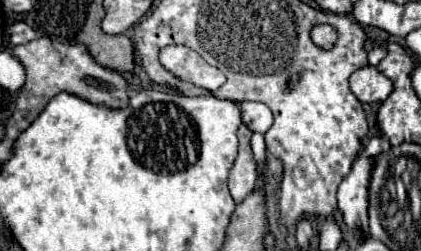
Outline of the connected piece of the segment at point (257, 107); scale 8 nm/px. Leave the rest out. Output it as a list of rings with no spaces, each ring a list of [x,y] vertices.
[[[237,102],[241,110],[241,120],[251,132],[265,134],[273,124],[273,114],[263,102]]]

